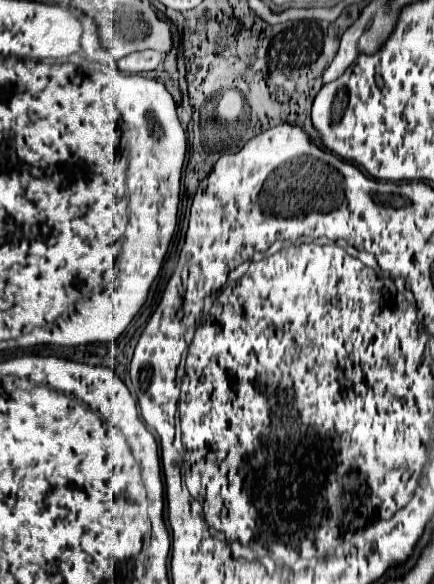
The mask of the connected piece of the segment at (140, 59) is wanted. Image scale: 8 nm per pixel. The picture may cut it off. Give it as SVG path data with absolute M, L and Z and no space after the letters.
M138 51L120 59L118 67L120 71L126 71L126 73L142 73L142 71L154 71L162 61L164 61L164 55L156 51Z

